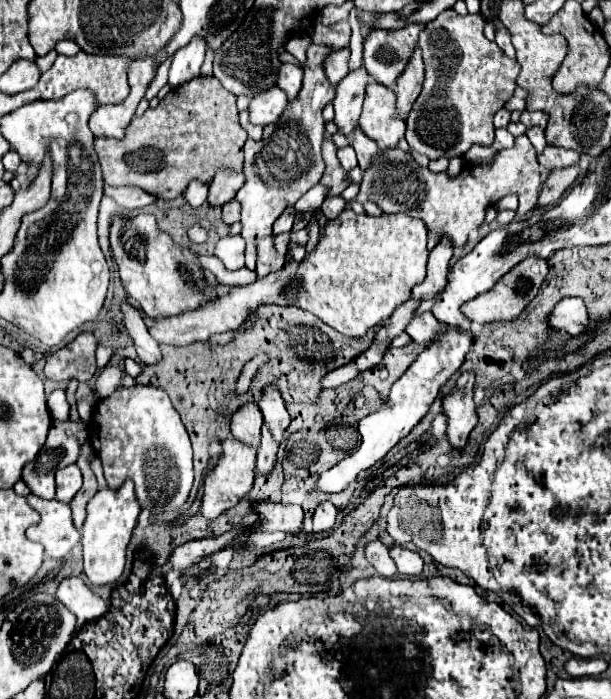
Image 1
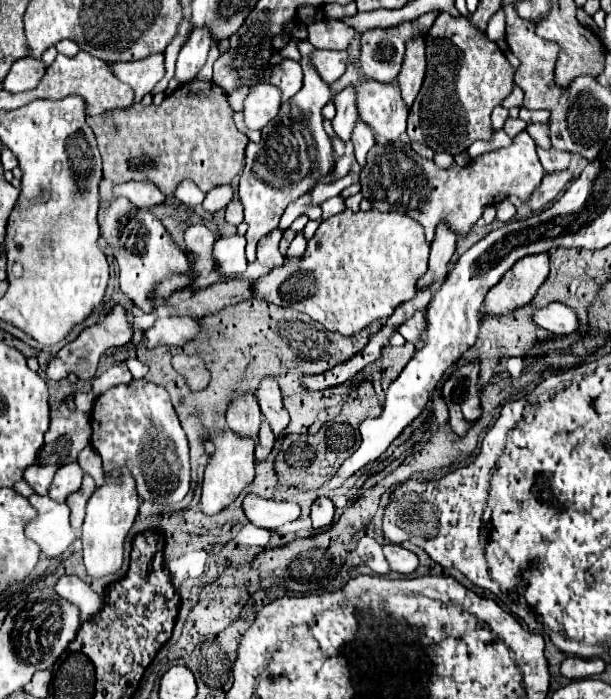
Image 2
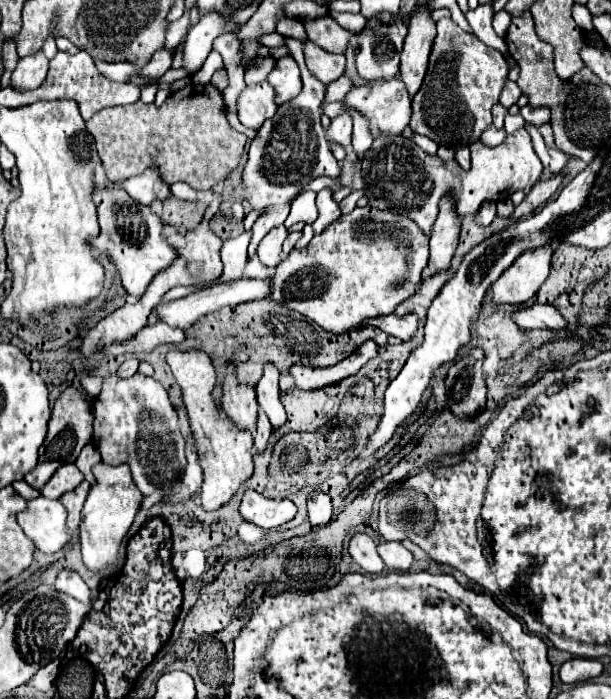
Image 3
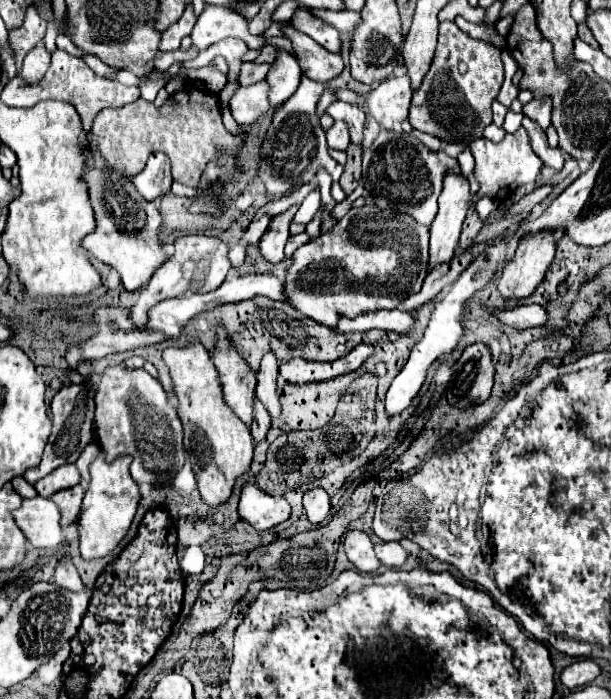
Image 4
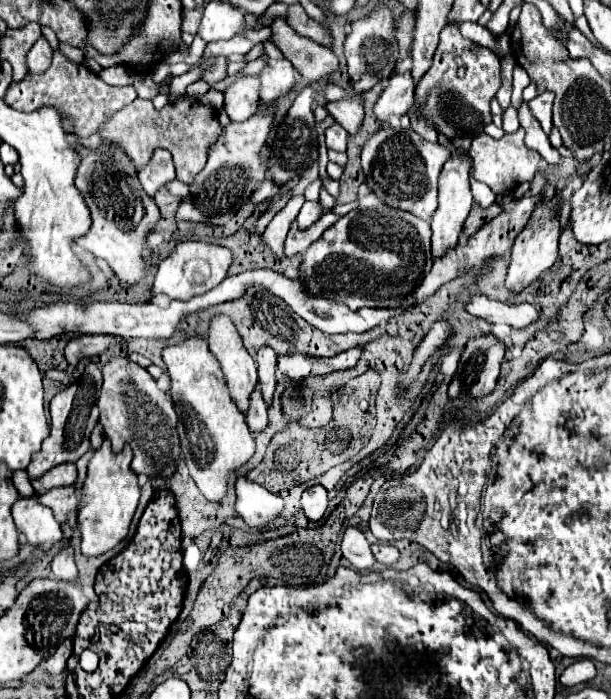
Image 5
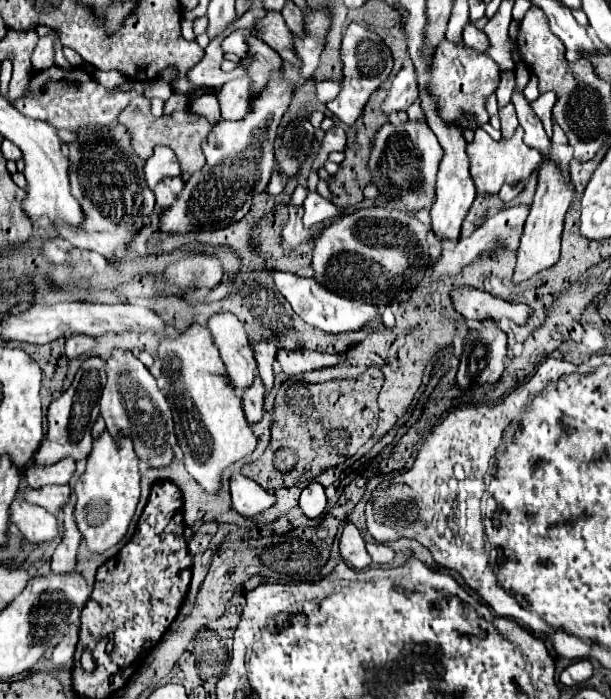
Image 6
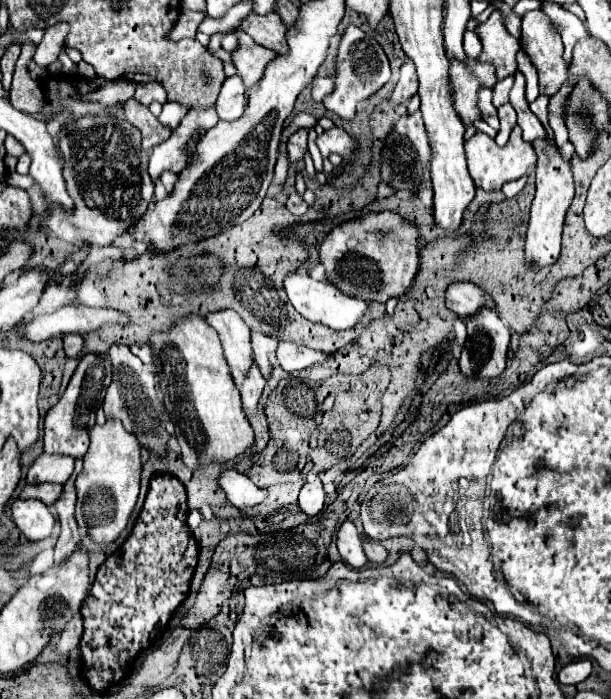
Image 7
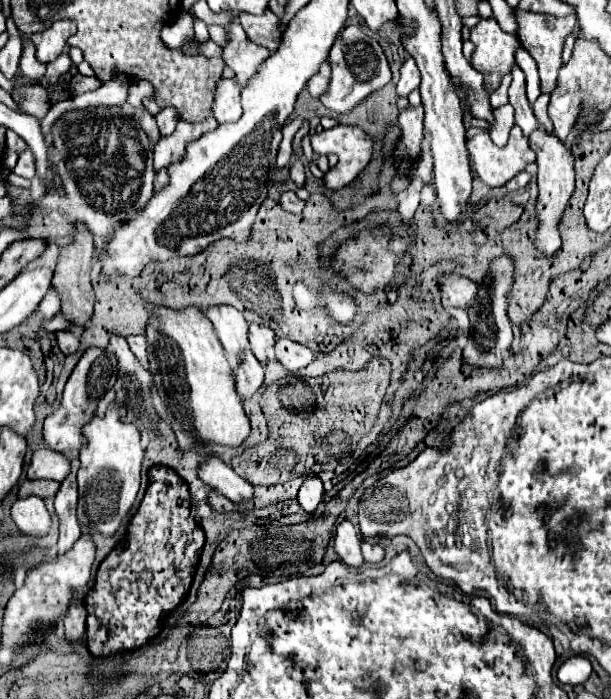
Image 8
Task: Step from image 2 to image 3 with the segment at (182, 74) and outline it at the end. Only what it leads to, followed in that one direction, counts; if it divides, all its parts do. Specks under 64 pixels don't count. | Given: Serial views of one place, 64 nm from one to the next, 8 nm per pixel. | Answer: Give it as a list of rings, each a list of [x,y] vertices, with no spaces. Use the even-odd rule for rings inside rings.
[[[208,12],[206,16],[200,18],[196,26],[186,36],[186,46],[184,46],[184,68],[186,70],[200,70],[206,56],[212,50],[212,42],[220,34],[238,34],[240,26],[234,22],[228,22],[220,12]]]

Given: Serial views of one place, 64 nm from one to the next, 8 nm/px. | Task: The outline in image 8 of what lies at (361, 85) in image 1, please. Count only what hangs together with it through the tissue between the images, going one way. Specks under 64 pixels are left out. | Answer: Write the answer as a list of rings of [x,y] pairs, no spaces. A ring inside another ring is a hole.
[[[334,126],[312,136],[316,154],[338,154],[338,164],[324,174],[328,190],[340,190],[350,184],[358,172],[372,160],[372,138],[358,126]]]

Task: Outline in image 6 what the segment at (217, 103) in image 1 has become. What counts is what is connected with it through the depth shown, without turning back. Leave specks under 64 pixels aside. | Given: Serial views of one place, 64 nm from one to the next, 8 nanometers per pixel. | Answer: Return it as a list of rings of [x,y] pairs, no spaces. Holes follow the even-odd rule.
[[[134,94],[134,100],[130,100],[130,104],[120,112],[118,122],[126,124],[128,130],[132,132],[132,148],[142,160],[148,160],[152,156],[154,146],[168,144],[176,152],[178,162],[182,166],[182,180],[190,178],[192,172],[198,172],[198,168],[204,166],[204,154],[202,154],[200,144],[206,140],[208,132],[212,130],[212,124],[208,124],[204,118],[194,118],[190,110],[174,112],[172,116],[154,118],[154,114],[150,112],[150,100]]]

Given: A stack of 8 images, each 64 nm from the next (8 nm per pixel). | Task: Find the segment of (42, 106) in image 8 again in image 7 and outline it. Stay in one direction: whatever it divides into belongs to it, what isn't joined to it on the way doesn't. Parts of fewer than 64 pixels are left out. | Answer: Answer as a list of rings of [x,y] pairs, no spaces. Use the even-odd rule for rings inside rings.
[[[22,44],[22,54],[16,62],[9,90],[9,101],[20,112],[34,116],[34,112],[38,112],[38,104],[42,104],[42,88],[38,88],[38,82],[34,82],[28,74],[28,62],[32,60],[32,56],[34,46]]]

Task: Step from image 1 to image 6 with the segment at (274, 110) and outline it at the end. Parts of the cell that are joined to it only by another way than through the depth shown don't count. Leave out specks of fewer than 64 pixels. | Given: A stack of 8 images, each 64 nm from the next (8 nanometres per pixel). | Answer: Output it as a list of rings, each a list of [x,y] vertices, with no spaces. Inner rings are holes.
[[[234,78],[226,82],[220,92],[218,92],[218,102],[220,102],[220,112],[224,120],[242,120],[250,112],[250,102],[252,102],[252,88],[248,78]]]

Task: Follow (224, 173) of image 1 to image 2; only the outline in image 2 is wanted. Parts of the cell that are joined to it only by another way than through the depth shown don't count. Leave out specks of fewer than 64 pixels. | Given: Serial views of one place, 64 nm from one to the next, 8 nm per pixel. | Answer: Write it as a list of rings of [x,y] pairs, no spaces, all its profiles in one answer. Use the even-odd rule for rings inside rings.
[[[228,184],[224,186],[216,186],[212,188],[208,194],[206,194],[206,200],[202,202],[202,208],[206,212],[218,212],[222,208],[226,208],[226,204],[230,202],[232,198],[232,188]]]

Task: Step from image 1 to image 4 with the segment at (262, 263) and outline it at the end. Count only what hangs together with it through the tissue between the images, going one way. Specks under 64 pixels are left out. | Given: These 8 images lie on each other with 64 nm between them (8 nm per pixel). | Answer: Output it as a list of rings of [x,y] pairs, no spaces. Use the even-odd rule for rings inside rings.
[[[294,204],[286,212],[274,216],[268,230],[260,238],[260,252],[268,262],[278,264],[284,260],[284,244],[290,236],[290,224],[292,224],[292,218],[298,208],[300,208],[300,204]]]

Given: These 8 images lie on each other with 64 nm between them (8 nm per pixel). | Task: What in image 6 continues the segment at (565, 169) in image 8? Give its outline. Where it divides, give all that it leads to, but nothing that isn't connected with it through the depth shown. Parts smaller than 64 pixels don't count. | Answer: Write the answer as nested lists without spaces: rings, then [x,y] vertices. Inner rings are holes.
[[[544,158],[542,166],[538,168],[538,188],[534,202],[530,206],[530,214],[526,218],[522,242],[518,248],[518,264],[514,272],[514,282],[524,282],[530,276],[538,274],[540,270],[546,270],[554,266],[560,258],[560,234],[564,224],[564,214],[568,212],[572,202],[572,190],[570,182],[562,176],[558,164],[552,158]]]

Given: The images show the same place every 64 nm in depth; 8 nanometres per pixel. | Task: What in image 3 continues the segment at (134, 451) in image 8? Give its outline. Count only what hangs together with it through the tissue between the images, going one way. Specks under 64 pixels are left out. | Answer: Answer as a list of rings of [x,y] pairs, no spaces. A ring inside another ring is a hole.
[[[98,462],[92,468],[96,482],[92,484],[88,498],[82,508],[82,522],[80,522],[80,546],[82,546],[82,558],[84,564],[90,570],[102,570],[110,562],[116,560],[118,548],[122,544],[122,538],[132,526],[132,520],[140,508],[142,494],[136,488],[130,468],[126,464],[122,466],[110,466],[104,462]]]

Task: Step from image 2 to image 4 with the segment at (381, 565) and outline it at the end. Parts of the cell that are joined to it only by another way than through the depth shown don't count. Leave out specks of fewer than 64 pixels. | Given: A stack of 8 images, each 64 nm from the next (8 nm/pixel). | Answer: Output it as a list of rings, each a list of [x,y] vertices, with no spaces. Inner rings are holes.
[[[348,530],[344,538],[344,552],[348,560],[360,570],[360,572],[374,572],[380,568],[380,560],[374,554],[374,546],[366,532],[362,530]]]

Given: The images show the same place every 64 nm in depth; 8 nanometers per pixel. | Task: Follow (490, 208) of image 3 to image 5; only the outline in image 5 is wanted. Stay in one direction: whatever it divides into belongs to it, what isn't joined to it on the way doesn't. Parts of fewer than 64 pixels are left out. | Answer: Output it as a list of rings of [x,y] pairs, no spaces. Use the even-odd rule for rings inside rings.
[[[469,158],[469,160],[470,160],[470,167],[471,167],[470,168],[470,184],[471,184],[473,198],[476,202],[479,202],[479,204],[483,208],[487,208],[488,206],[496,202],[496,194],[494,194],[490,190],[490,188],[488,188],[487,185],[475,180],[473,176],[473,162],[471,158]]]

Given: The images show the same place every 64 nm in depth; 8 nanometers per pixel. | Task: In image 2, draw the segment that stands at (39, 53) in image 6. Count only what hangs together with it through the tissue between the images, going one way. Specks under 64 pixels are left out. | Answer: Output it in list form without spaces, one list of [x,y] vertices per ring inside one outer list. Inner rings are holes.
[[[32,56],[20,58],[12,64],[12,68],[4,80],[4,90],[8,90],[8,92],[32,90],[40,84],[44,72],[46,72],[46,66],[42,60],[32,58]]]

